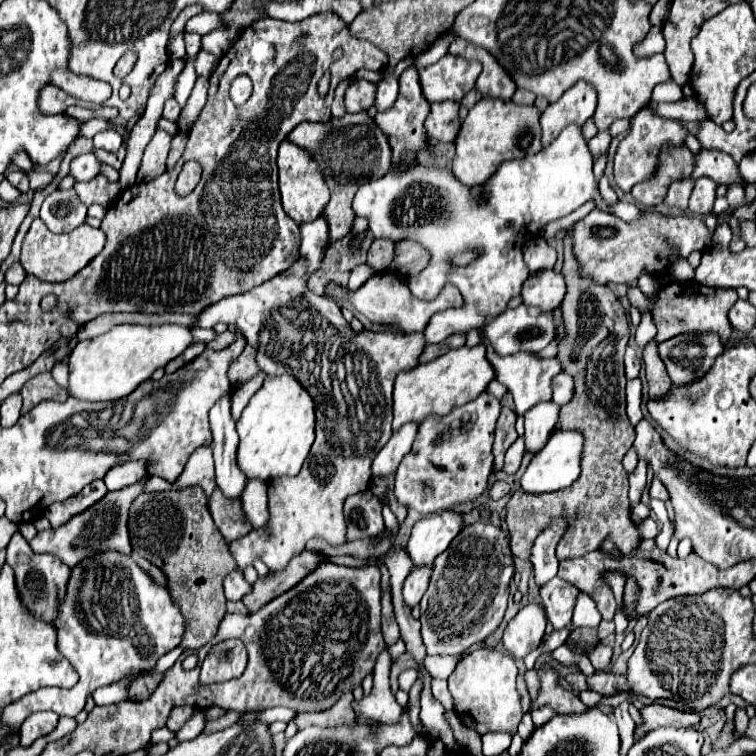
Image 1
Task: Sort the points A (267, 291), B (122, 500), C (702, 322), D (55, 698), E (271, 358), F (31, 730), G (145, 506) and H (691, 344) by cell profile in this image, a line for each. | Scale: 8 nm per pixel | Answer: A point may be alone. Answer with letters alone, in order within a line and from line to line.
A E
B
C
D
F
G
H

